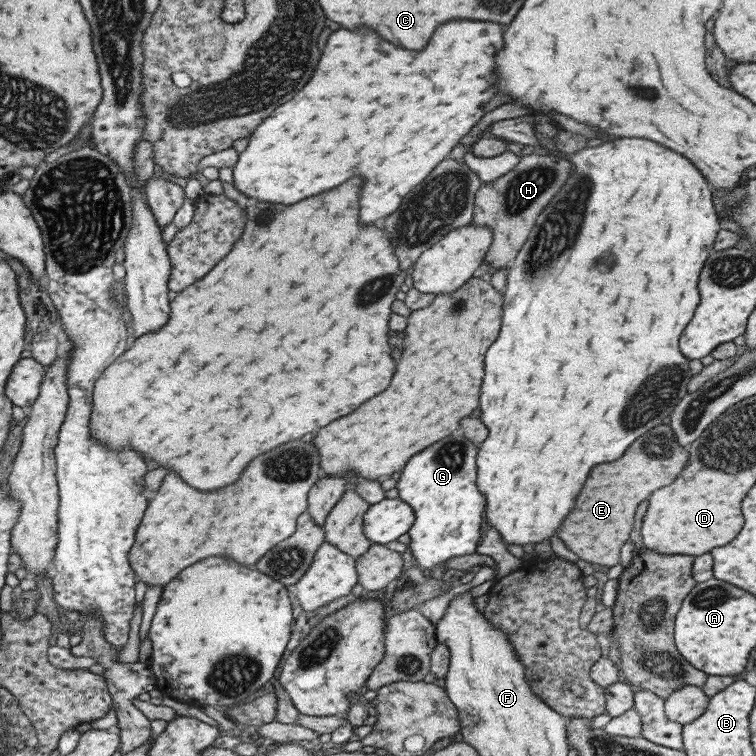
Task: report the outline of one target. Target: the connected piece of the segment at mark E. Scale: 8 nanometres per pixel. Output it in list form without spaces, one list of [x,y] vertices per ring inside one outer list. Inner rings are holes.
[[[661,424],[654,430],[648,430],[646,452],[644,438],[640,438],[626,450],[620,462],[600,464],[592,468],[588,480],[584,482],[584,488],[578,494],[574,512],[564,518],[558,530],[558,536],[568,546],[568,550],[591,564],[612,567],[619,563],[622,546],[632,532],[634,510],[638,508],[638,504],[654,490],[672,484],[688,462],[688,452],[676,440],[670,425]]]

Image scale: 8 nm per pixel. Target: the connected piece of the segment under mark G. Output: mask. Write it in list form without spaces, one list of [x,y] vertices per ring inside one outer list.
[[[452,433],[419,453],[410,457],[410,462],[401,470],[397,480],[399,497],[409,504],[414,511],[415,521],[408,531],[410,550],[416,564],[429,573],[440,573],[446,570],[445,562],[454,556],[464,556],[476,552],[480,538],[480,522],[486,506],[486,497],[477,485],[477,452],[478,446],[470,442],[462,433]]]

